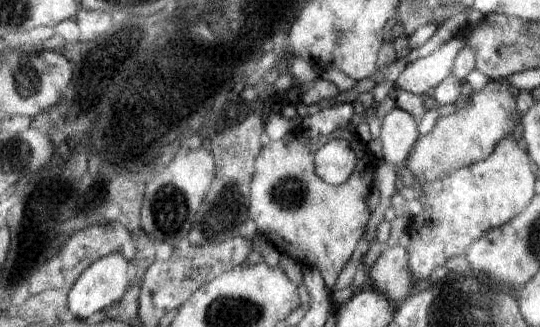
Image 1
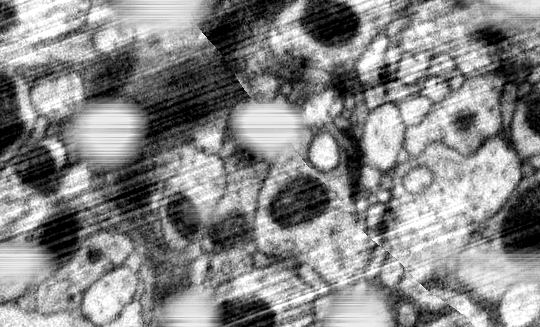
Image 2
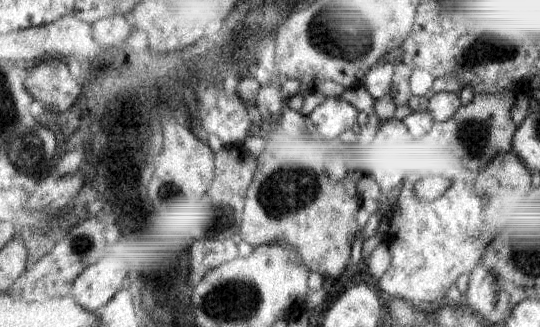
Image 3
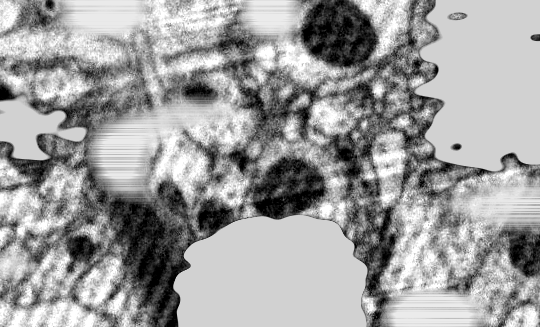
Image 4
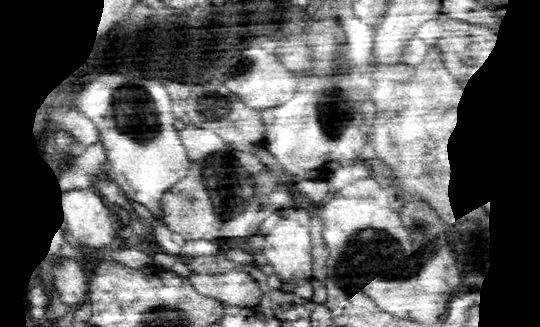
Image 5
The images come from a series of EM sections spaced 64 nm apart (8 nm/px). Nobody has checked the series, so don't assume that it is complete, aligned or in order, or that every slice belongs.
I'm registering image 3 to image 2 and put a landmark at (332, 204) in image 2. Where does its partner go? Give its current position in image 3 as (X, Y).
(321, 192)

